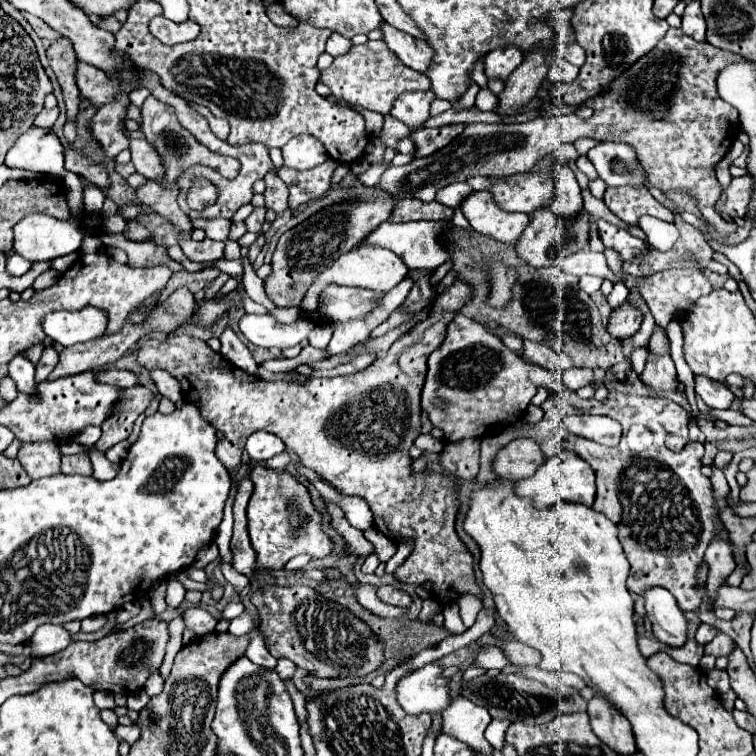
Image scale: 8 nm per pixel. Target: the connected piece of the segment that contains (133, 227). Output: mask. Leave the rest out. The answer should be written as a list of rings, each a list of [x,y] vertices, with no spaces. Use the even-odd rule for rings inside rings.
[[[130,220],[126,224],[126,230],[124,230],[124,238],[126,240],[132,240],[132,242],[146,242],[146,240],[152,240],[152,234],[146,230],[146,226],[138,220]]]

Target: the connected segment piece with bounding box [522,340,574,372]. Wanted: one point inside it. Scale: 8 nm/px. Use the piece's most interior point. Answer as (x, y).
(536, 353)

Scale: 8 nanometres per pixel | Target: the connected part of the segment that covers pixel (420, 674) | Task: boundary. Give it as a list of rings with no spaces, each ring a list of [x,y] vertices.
[[[438,662],[426,664],[422,670],[416,670],[414,674],[402,678],[398,682],[396,694],[398,702],[408,714],[420,714],[420,712],[442,712],[450,704],[450,680],[440,676],[442,668]]]

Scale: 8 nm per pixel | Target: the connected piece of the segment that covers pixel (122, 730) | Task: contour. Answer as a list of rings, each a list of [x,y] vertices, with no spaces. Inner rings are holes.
[[[130,724],[130,726],[118,726],[116,728],[116,738],[118,740],[126,740],[130,744],[134,744],[140,738],[140,726],[138,724]]]

